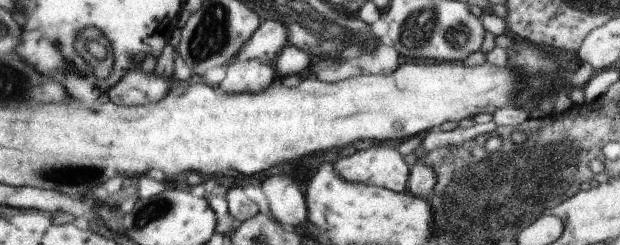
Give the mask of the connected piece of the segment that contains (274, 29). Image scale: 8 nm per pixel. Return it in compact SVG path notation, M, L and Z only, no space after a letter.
M264 20L260 28L246 40L237 58L239 60L260 60L270 65L286 44L288 44L286 24L278 20Z

